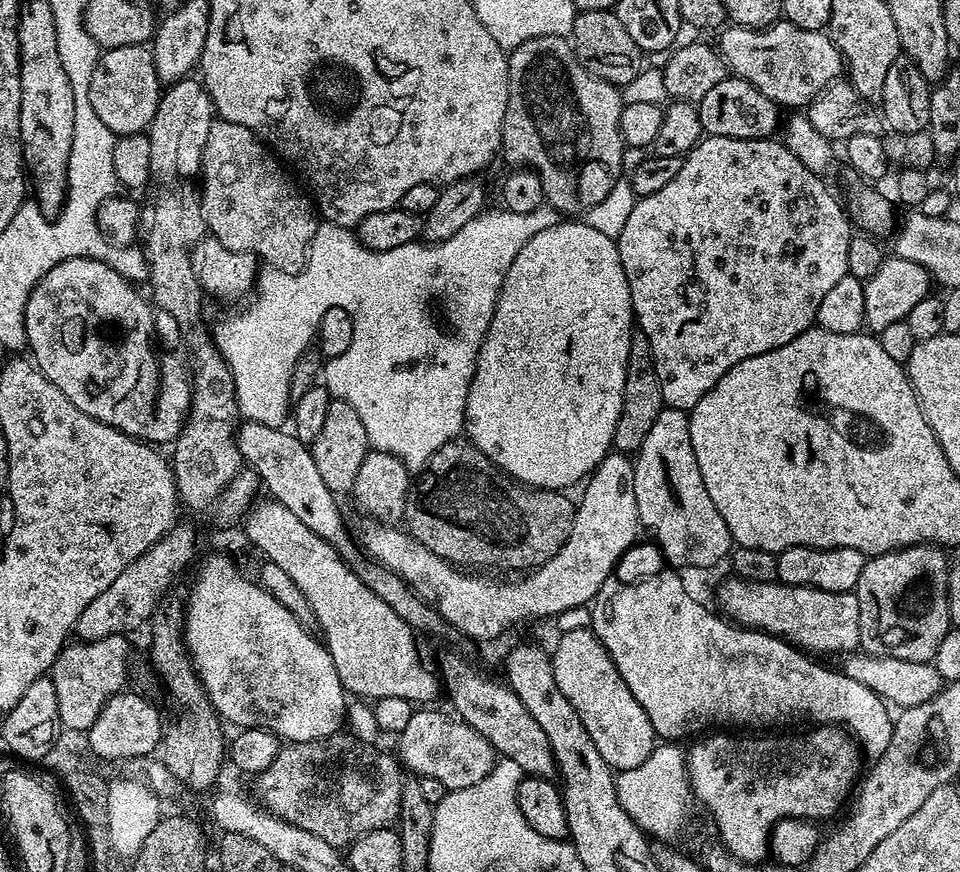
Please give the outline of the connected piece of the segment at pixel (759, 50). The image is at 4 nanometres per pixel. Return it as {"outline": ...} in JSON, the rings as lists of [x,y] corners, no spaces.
{"outline":[[[781,18],[775,24],[769,24],[767,28],[728,26],[719,33],[719,36],[718,51],[724,63],[728,65],[729,73],[737,80],[750,82],[750,86],[762,90],[766,98],[770,98],[777,106],[783,106],[785,109],[786,107],[792,108],[788,110],[803,109],[827,84],[833,84],[834,81],[841,79],[840,52],[827,31],[802,30],[802,26],[794,26],[790,21]]]}

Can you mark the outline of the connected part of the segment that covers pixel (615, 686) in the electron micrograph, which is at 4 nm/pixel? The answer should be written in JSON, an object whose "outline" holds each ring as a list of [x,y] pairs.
{"outline":[[[579,628],[564,632],[557,639],[550,654],[554,680],[582,719],[594,746],[613,771],[621,772],[640,766],[653,752],[657,735],[650,725],[650,718],[646,717],[646,712],[618,674],[609,652],[591,629]]]}

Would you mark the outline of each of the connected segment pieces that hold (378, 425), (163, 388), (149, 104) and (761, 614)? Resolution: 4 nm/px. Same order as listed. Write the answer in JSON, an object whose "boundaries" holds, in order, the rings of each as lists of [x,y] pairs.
{"boundaries":[[[[547,204],[540,205],[536,210],[523,214],[516,214],[505,208],[498,208],[498,210],[492,212],[491,210],[486,210],[471,219],[470,222],[466,222],[466,225],[462,226],[457,234],[442,241],[442,243],[414,242],[386,251],[374,251],[365,247],[347,228],[327,222],[317,223],[316,233],[312,239],[311,246],[308,248],[308,263],[304,265],[304,269],[298,274],[286,274],[282,270],[271,266],[261,267],[256,277],[254,291],[247,301],[249,304],[241,312],[236,312],[233,316],[226,317],[217,328],[214,328],[216,348],[222,354],[225,362],[228,363],[228,369],[234,380],[236,401],[240,407],[241,417],[245,421],[262,422],[262,426],[285,427],[286,421],[290,416],[290,378],[291,374],[294,373],[295,363],[302,358],[304,352],[313,347],[316,338],[316,328],[320,325],[322,314],[326,314],[328,309],[340,308],[346,310],[346,314],[350,314],[350,322],[354,322],[354,339],[351,340],[350,347],[346,349],[346,354],[338,354],[338,358],[333,360],[325,359],[325,382],[323,387],[327,388],[328,395],[333,400],[341,400],[342,402],[347,402],[349,406],[354,406],[354,410],[358,413],[358,418],[362,418],[362,426],[366,429],[368,443],[375,451],[394,454],[394,458],[398,458],[408,467],[409,473],[419,474],[423,472],[435,452],[442,450],[442,446],[446,446],[446,442],[457,439],[464,432],[466,394],[476,369],[476,359],[480,353],[484,335],[494,318],[496,299],[502,290],[502,281],[505,280],[507,270],[513,264],[518,251],[526,246],[526,242],[530,238],[559,222],[559,213],[555,208],[551,208]]],[[[83,256],[82,258],[70,258],[66,262],[58,262],[58,266],[54,266],[54,270],[50,270],[50,274],[46,274],[37,282],[26,302],[26,310],[24,311],[26,338],[28,339],[26,348],[27,351],[32,351],[30,353],[31,359],[43,376],[50,382],[54,382],[54,386],[58,386],[58,390],[62,390],[62,394],[66,394],[66,398],[70,398],[70,402],[74,402],[74,406],[78,406],[78,410],[82,410],[82,414],[90,414],[90,418],[108,424],[111,428],[117,428],[119,432],[125,432],[128,436],[134,436],[136,439],[143,440],[153,446],[171,445],[184,428],[184,421],[188,419],[188,408],[192,405],[190,372],[181,361],[180,365],[174,357],[167,356],[156,345],[157,313],[154,311],[153,305],[146,299],[145,293],[143,296],[136,288],[139,287],[133,281],[127,280],[125,276],[118,274],[118,270],[114,270],[101,260],[91,260]]],[[[145,45],[104,50],[90,78],[90,106],[116,135],[144,132],[156,116],[162,85],[154,70],[151,49]]],[[[731,578],[732,580],[724,580],[717,590],[716,596],[720,599],[723,615],[729,621],[735,622],[746,628],[755,628],[758,632],[768,632],[772,636],[779,636],[781,640],[787,640],[788,643],[796,645],[797,648],[808,654],[820,654],[816,652],[844,652],[843,654],[851,654],[860,648],[860,619],[858,618],[858,598],[855,591],[851,592],[827,592],[826,590],[818,590],[817,588],[799,588],[793,584],[782,584],[773,582],[771,584],[763,584],[762,582],[750,582],[749,580],[741,580],[739,578]]]]}

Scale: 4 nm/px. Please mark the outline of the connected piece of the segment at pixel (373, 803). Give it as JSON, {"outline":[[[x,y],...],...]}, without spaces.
{"outline":[[[339,732],[325,739],[310,742],[287,743],[278,757],[266,770],[257,775],[256,792],[259,803],[282,821],[290,822],[299,829],[307,830],[335,846],[346,848],[362,834],[374,829],[391,827],[399,819],[401,808],[401,786],[404,774],[399,761],[392,755],[356,740],[346,732]]]}

